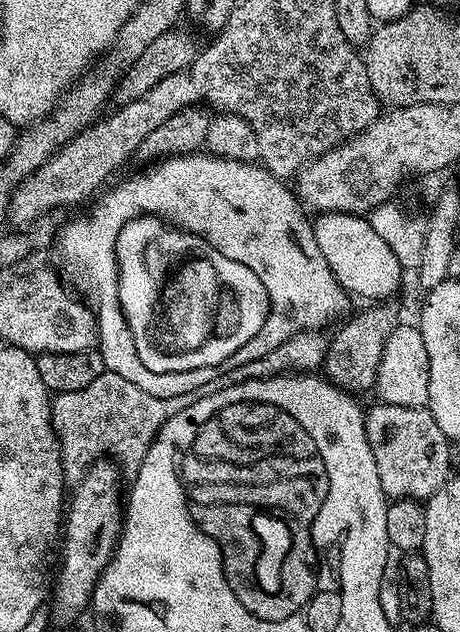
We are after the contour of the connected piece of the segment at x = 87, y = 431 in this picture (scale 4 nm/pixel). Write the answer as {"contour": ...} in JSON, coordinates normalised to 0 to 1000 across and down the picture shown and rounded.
{"contour":[[[696,519],[657,521],[652,527],[633,530],[624,543],[607,543],[580,562],[563,562],[563,568],[528,574],[520,581],[496,581],[467,600],[441,606],[424,619],[378,630],[350,631],[311,619],[267,595],[230,587],[207,600],[207,606],[180,612],[180,619],[146,619],[122,623],[113,630],[115,680],[124,684],[124,699],[133,709],[133,731],[143,763],[165,764],[200,736],[228,725],[243,725],[274,750],[296,750],[311,733],[328,701],[341,685],[389,650],[415,644],[430,631],[450,631],[450,625],[467,625],[467,619],[485,619],[504,609],[530,603],[561,603],[574,597],[609,597],[615,590],[639,587],[689,587],[707,576],[707,563],[715,554],[717,535],[704,533]]]}

